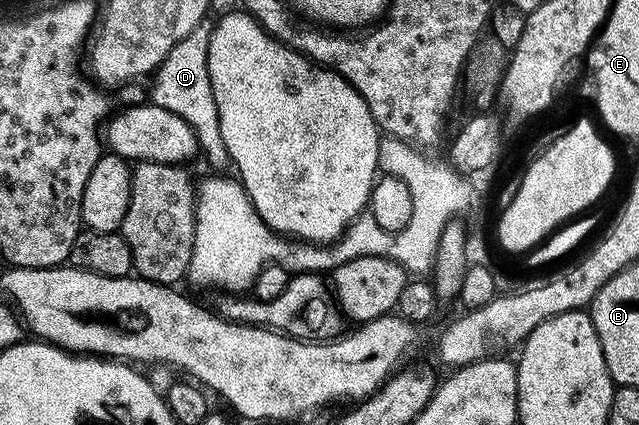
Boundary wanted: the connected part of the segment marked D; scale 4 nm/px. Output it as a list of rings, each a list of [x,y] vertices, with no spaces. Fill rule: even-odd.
[[[205,18],[189,35],[180,39],[170,50],[170,54],[160,64],[155,73],[154,86],[150,88],[151,101],[180,115],[196,132],[202,158],[208,162],[211,171],[222,172],[231,165],[229,151],[226,150],[220,130],[217,103],[214,101],[214,90],[210,83],[209,44],[213,32],[213,21]]]

